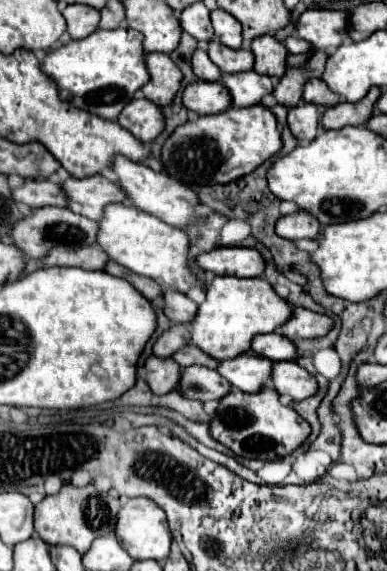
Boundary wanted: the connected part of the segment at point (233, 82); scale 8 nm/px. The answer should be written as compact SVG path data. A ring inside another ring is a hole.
M240 72L240 74L222 74L222 84L230 90L232 102L240 108L260 104L266 94L272 92L272 78L258 72Z

